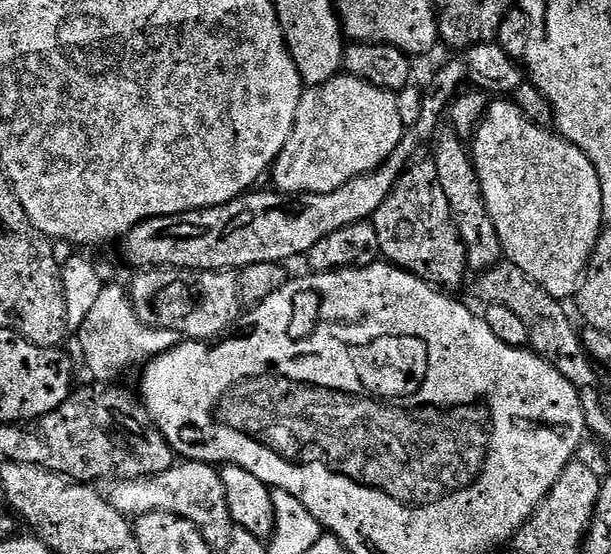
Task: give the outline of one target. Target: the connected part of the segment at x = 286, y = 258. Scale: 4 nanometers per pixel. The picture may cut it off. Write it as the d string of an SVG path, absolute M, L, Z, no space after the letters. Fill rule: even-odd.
M497 41L469 46L431 76L430 83L422 90L420 120L416 120L416 124L403 133L389 160L371 174L350 180L344 188L336 188L336 192L286 196L278 200L282 202L275 206L270 206L268 195L247 192L228 204L207 210L173 214L167 218L149 218L124 235L120 242L122 254L127 264L135 266L138 272L155 268L237 272L252 264L290 264L293 258L301 259L309 254L316 244L320 244L320 240L324 240L324 236L332 236L332 232L340 232L340 228L348 228L348 224L373 219L380 204L388 200L395 184L406 173L406 167L415 161L414 153L438 133L460 88L484 88L490 96L512 96L523 84L523 67Z

